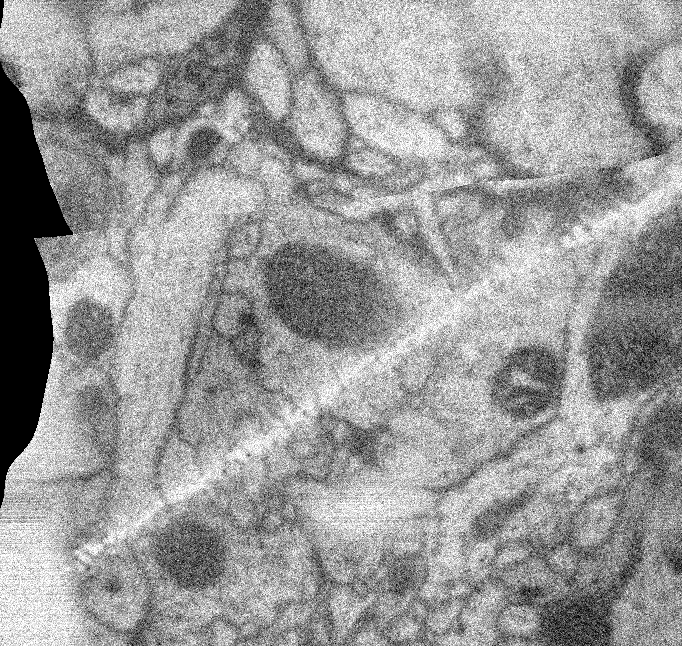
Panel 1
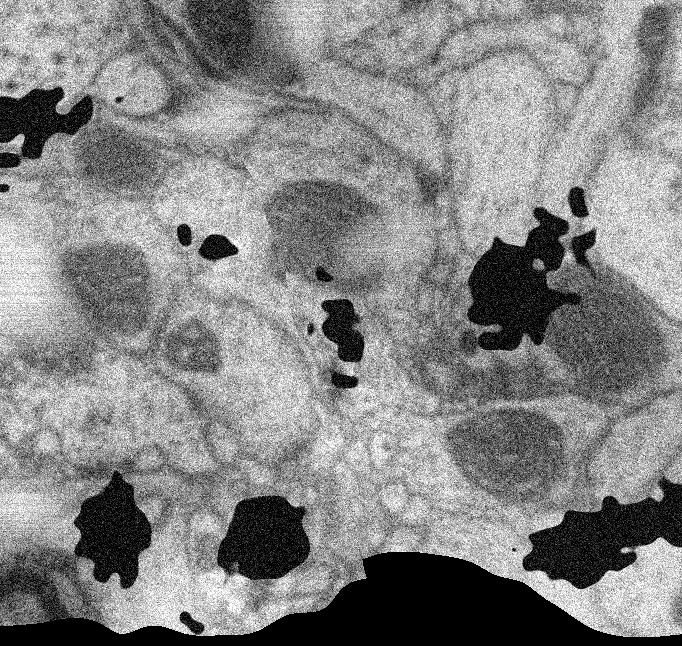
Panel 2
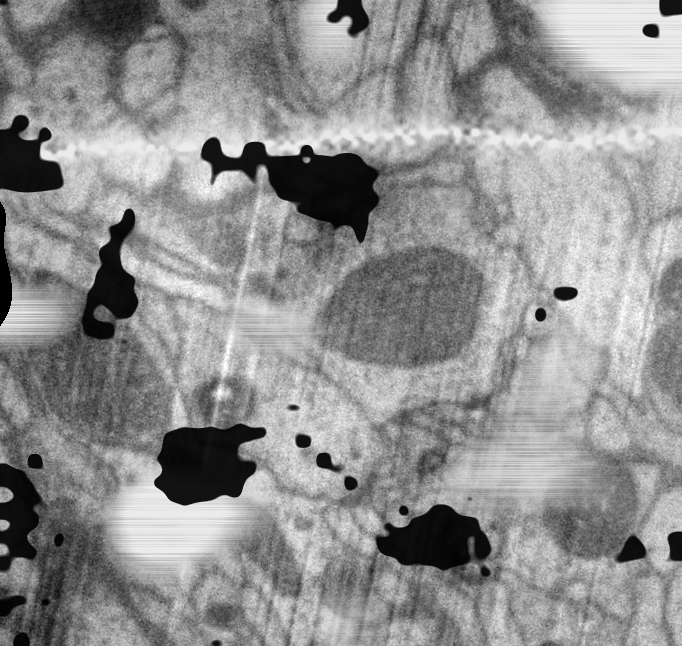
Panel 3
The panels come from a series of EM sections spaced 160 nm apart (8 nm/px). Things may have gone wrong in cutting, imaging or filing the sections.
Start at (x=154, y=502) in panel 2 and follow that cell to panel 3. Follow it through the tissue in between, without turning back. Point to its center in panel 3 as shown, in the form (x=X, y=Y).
(x=254, y=610)

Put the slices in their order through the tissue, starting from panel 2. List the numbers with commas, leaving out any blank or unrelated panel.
2, 3, 1

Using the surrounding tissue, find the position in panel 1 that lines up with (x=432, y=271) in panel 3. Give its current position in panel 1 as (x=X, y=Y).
(x=311, y=261)

